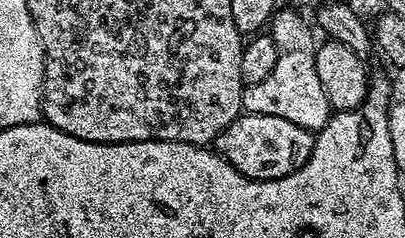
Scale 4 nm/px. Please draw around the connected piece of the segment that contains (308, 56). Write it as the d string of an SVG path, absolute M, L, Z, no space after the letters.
M300 20L292 22L288 30L296 30L292 46L284 46L284 58L278 58L274 72L270 72L266 80L245 86L243 109L250 114L282 116L282 120L290 120L302 128L318 132L328 123L330 107L324 100L322 84L318 81L318 68L314 68L316 50L308 50L308 42L304 42L304 34L300 34Z

